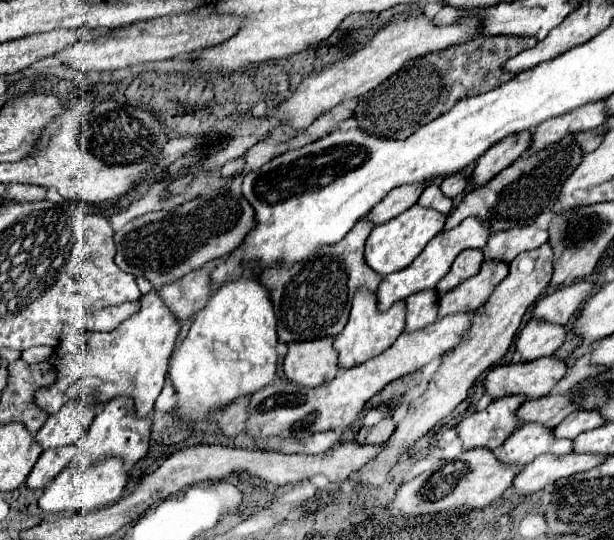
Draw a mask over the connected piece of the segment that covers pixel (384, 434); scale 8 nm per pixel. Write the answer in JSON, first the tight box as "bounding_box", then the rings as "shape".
{"bounding_box":[356,418,396,444],"shape":[[[384,418],[384,420],[382,420],[380,424],[376,424],[376,426],[362,428],[362,430],[358,432],[358,436],[356,436],[356,442],[376,442],[376,444],[382,444],[382,442],[386,442],[386,440],[392,436],[394,428],[396,428],[394,420],[392,420],[392,418]]]}

